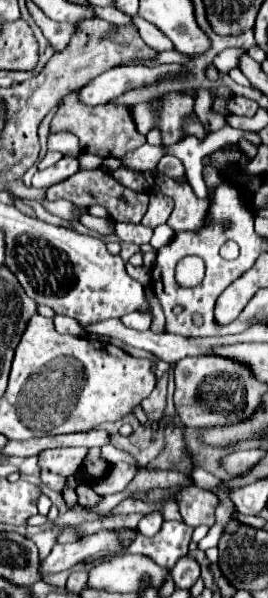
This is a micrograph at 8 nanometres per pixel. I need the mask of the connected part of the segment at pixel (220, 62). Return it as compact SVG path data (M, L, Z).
M228 47L224 49L222 53L218 53L214 57L214 65L220 73L228 73L230 69L238 67L238 61L240 61L240 55L246 53L246 49L238 49L238 47Z

